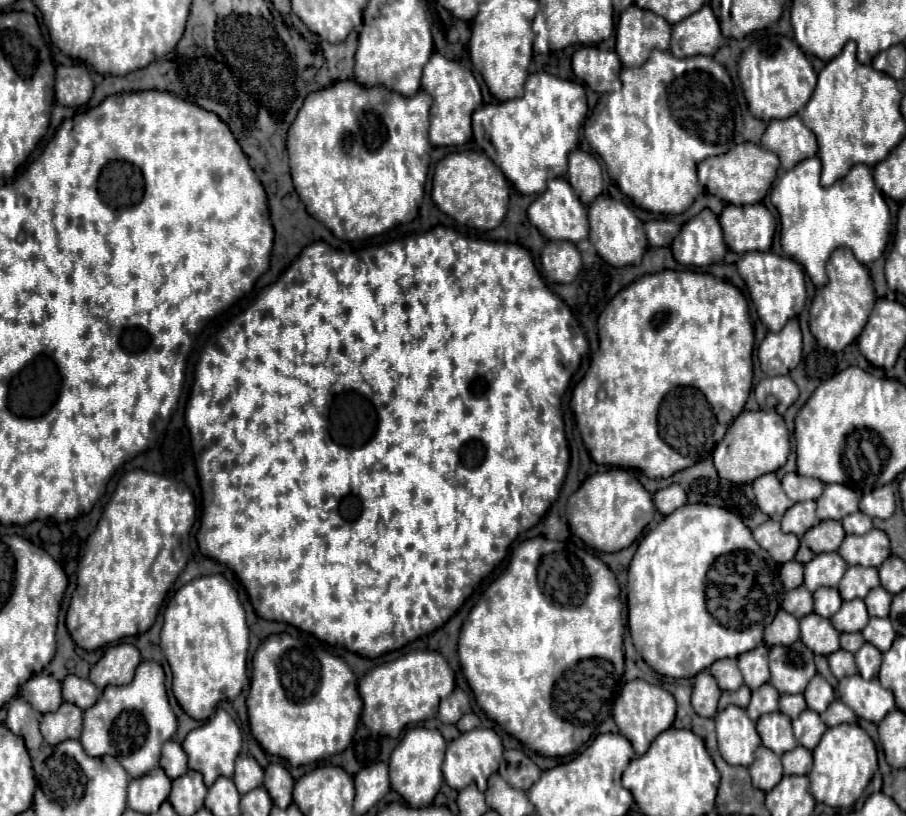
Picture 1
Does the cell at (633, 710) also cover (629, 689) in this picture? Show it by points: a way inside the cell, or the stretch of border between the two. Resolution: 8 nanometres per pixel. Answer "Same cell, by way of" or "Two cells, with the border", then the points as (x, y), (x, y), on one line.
Same cell, by way of (629, 700)

